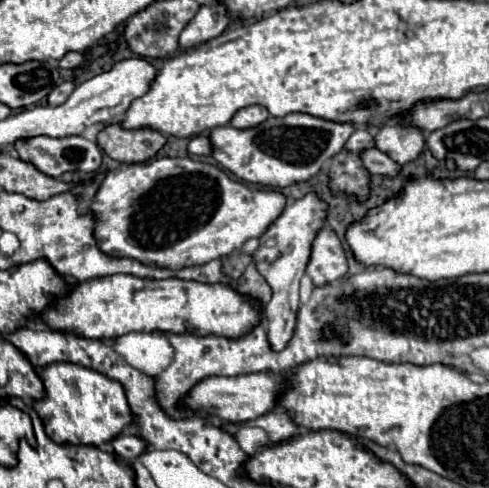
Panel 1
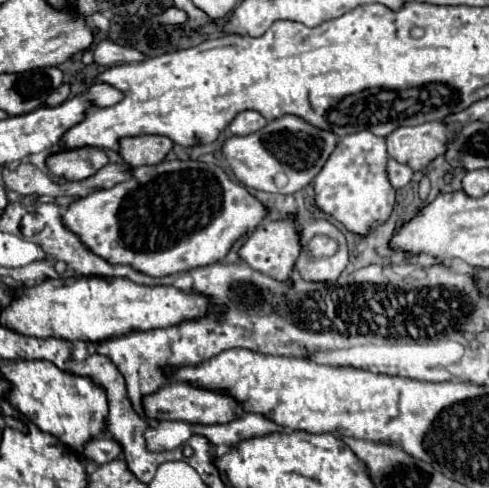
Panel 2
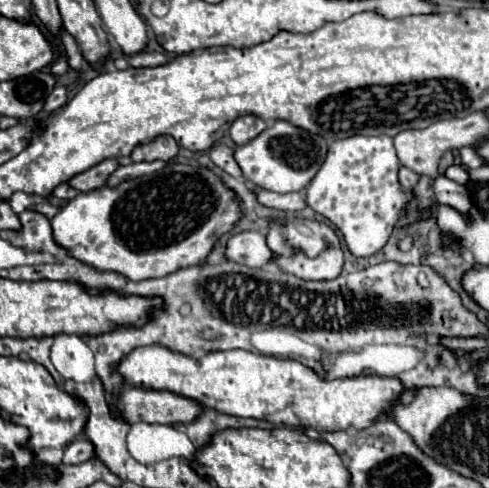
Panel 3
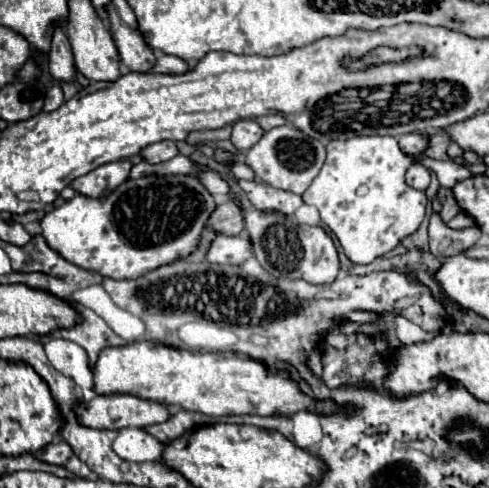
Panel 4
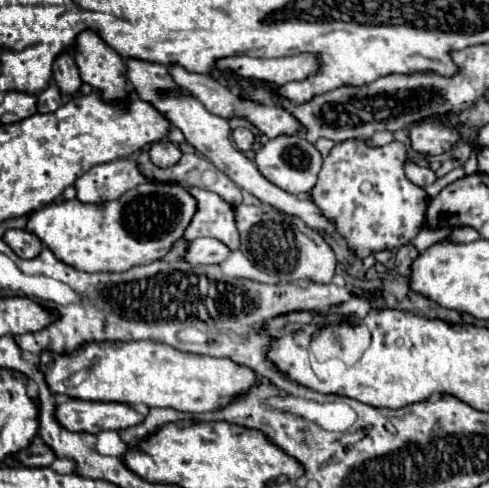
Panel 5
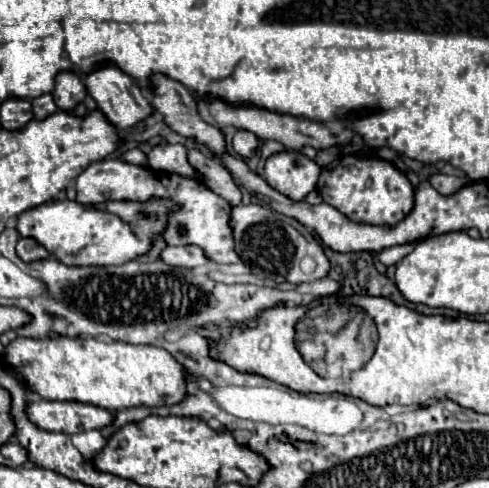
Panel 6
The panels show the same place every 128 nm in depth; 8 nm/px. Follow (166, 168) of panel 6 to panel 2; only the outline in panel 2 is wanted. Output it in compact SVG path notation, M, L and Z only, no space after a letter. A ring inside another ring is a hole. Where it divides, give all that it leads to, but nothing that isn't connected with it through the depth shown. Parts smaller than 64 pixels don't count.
M136 136L120 140L120 156L130 166L144 166L144 164L158 164L166 158L172 150L174 142L166 136Z

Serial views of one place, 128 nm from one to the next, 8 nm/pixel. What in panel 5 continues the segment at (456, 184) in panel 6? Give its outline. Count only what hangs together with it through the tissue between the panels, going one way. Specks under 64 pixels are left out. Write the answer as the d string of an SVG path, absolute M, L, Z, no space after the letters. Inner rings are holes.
M406 164L406 178L410 182L414 182L416 186L428 186L434 184L438 180L438 176L434 174L434 170L430 170L428 166L416 166L416 164Z

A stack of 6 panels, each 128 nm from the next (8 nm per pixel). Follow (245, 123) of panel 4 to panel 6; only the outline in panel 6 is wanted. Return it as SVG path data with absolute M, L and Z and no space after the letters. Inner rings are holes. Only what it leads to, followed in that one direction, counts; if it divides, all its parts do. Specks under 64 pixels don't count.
M238 130L232 138L232 150L240 156L240 158L252 158L256 154L258 148L258 138L256 134L248 132L248 130Z

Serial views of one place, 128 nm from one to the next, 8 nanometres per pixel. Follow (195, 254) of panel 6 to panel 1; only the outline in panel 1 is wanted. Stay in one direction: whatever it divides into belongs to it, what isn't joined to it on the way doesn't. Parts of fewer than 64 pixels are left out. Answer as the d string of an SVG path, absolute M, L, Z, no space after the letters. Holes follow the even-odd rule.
M306 194L304 198L290 202L284 208L284 212L268 226L268 230L258 238L260 244L254 250L252 260L274 292L272 300L264 308L268 340L274 350L282 350L292 338L298 312L298 284L310 258L312 240L320 230L324 218L326 218L326 204L316 194Z

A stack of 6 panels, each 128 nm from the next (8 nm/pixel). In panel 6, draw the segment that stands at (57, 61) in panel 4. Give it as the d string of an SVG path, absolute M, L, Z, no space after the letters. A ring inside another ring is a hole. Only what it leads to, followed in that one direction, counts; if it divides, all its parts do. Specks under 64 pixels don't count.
M60 72L56 76L56 88L54 88L52 96L54 96L58 110L72 114L76 110L76 106L86 96L86 88L82 84L82 78L74 72Z

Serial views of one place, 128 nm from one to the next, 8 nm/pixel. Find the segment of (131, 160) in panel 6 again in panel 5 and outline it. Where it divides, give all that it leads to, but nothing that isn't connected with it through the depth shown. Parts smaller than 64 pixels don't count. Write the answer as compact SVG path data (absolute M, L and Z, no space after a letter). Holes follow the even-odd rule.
M146 150L138 156L138 168L140 172L156 182L170 182L180 186L198 186L210 192L216 192L232 206L238 206L242 202L240 188L232 184L232 180L220 172L210 160L198 156L198 154L184 154L176 166L170 168L158 168L150 162L150 156Z

